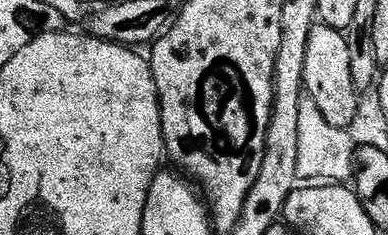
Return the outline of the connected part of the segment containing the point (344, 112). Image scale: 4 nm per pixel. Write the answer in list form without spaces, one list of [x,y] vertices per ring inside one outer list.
[[[323,24],[312,27],[310,44],[306,44],[304,89],[307,97],[312,98],[314,104],[318,104],[318,112],[322,112],[322,117],[328,123],[334,124],[334,128],[348,130],[355,124],[361,95],[354,84],[354,75],[350,72],[350,44],[345,31]]]

